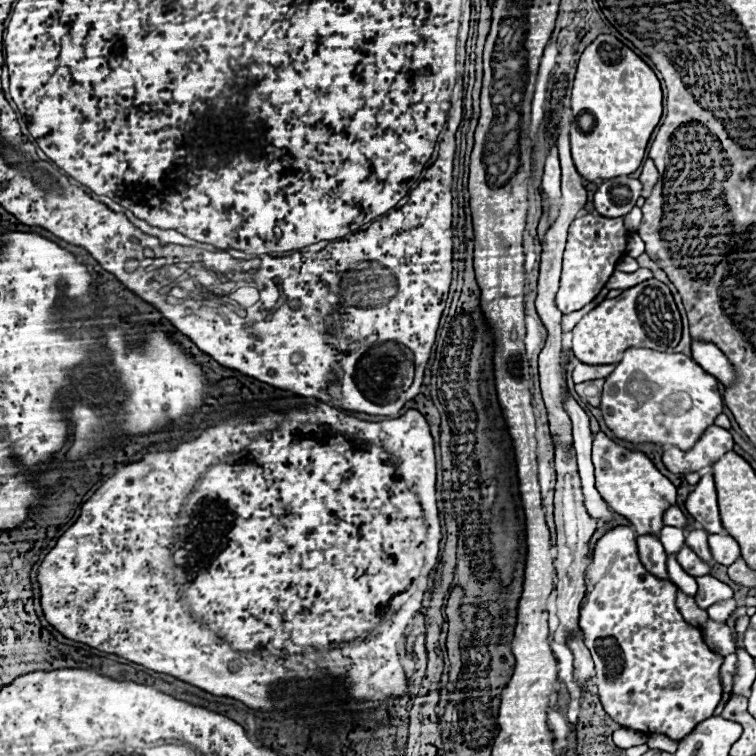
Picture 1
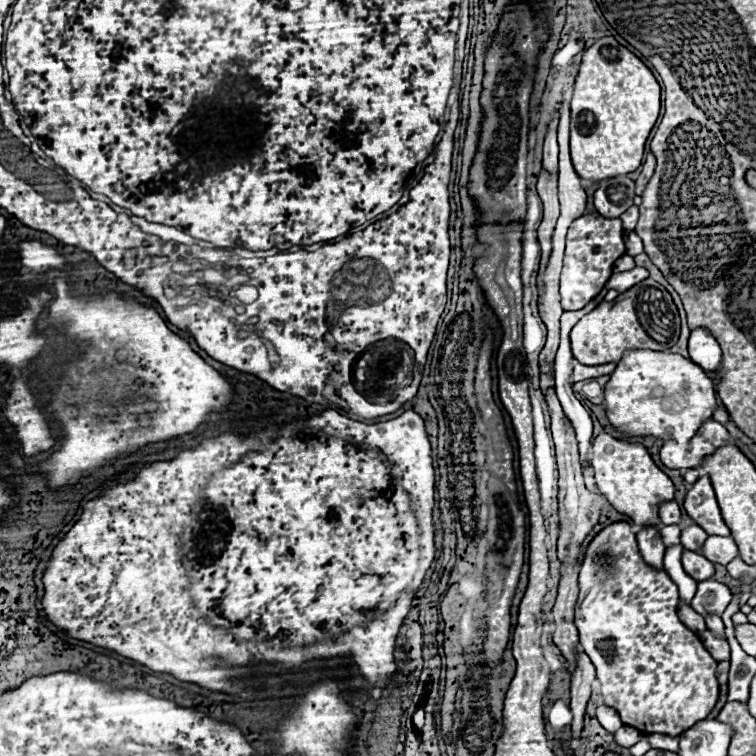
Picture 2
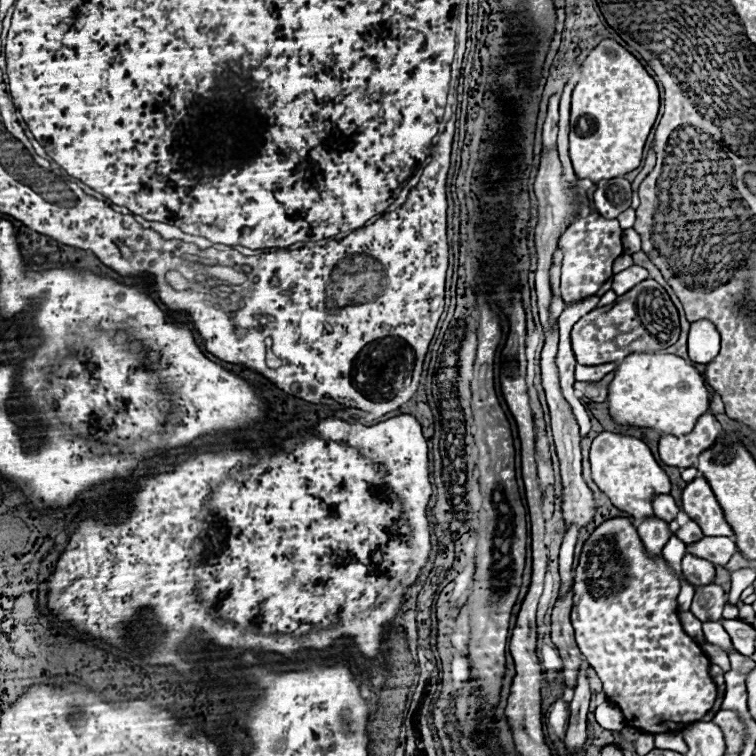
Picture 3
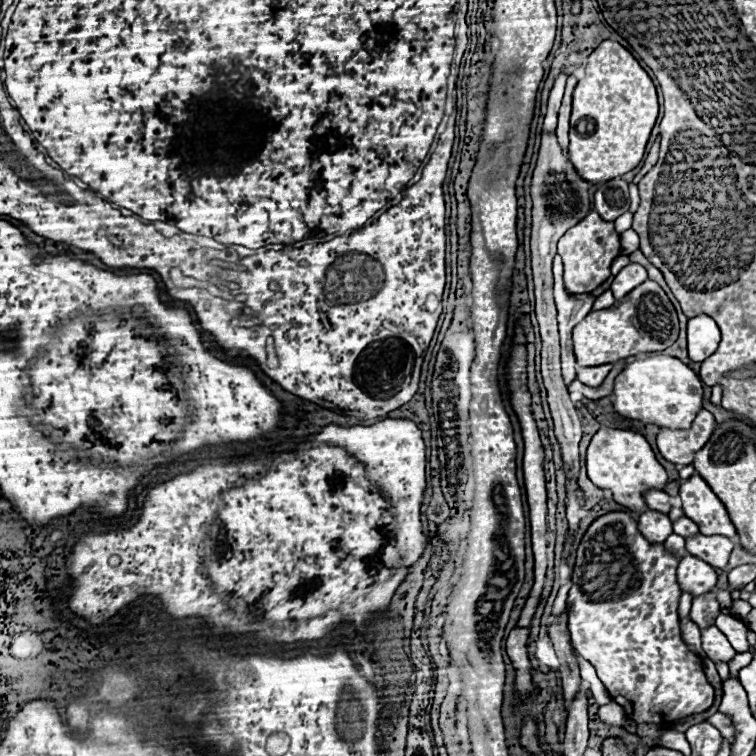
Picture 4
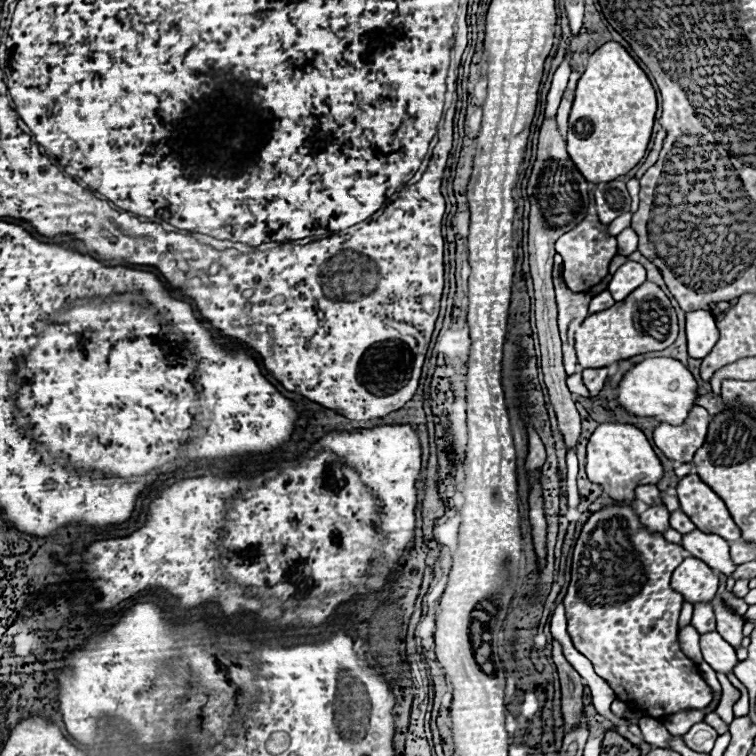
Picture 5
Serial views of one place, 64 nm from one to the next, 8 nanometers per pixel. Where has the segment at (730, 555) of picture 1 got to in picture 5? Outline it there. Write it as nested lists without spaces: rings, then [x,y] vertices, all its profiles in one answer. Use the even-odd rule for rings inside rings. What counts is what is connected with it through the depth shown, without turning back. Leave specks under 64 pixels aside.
[[[700,530],[682,534],[682,548],[690,556],[704,560],[712,570],[718,570],[726,576],[730,576],[736,570],[728,554],[728,542],[716,534],[706,534]]]

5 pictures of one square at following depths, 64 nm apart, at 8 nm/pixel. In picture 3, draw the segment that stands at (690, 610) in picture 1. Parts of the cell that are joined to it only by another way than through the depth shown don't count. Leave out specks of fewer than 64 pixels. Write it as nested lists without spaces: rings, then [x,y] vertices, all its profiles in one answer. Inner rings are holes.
[[[680,612],[680,620],[682,620],[682,628],[686,630],[686,634],[694,640],[698,636],[704,638],[702,634],[702,622],[698,618],[694,618],[690,612]]]

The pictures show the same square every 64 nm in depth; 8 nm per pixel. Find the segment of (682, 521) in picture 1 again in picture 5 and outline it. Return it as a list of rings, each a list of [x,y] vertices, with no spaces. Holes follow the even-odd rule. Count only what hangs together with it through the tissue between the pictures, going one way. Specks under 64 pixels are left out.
[[[646,484],[646,486],[638,486],[636,490],[636,500],[648,504],[648,506],[654,506],[654,504],[662,504],[660,500],[660,490],[654,486],[654,484]]]

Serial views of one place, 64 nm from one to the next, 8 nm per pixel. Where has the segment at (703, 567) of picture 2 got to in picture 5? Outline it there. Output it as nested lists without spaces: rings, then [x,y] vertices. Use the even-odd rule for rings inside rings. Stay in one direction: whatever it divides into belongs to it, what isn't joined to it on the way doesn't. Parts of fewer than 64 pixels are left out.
[[[686,558],[672,574],[670,586],[684,596],[686,602],[712,602],[718,590],[718,576],[698,558]]]

